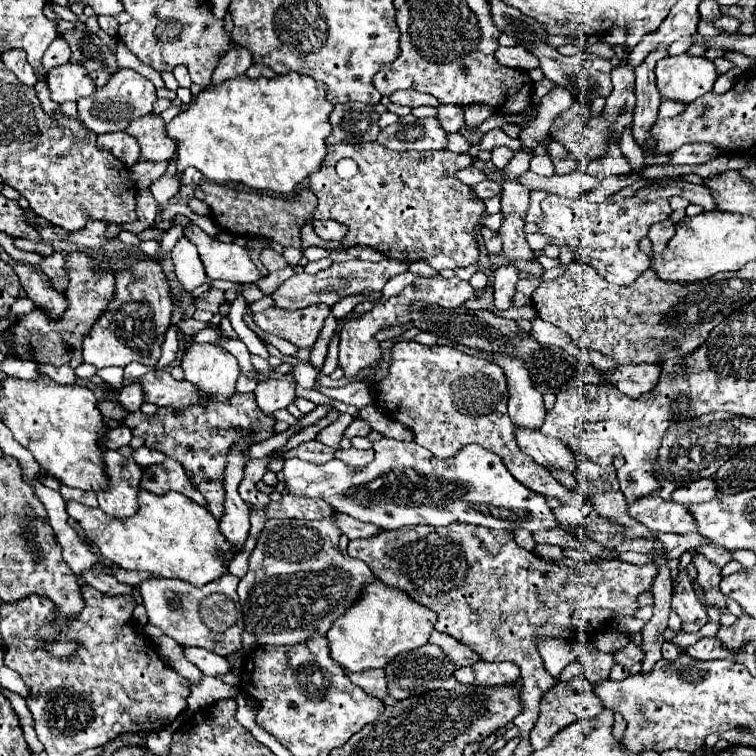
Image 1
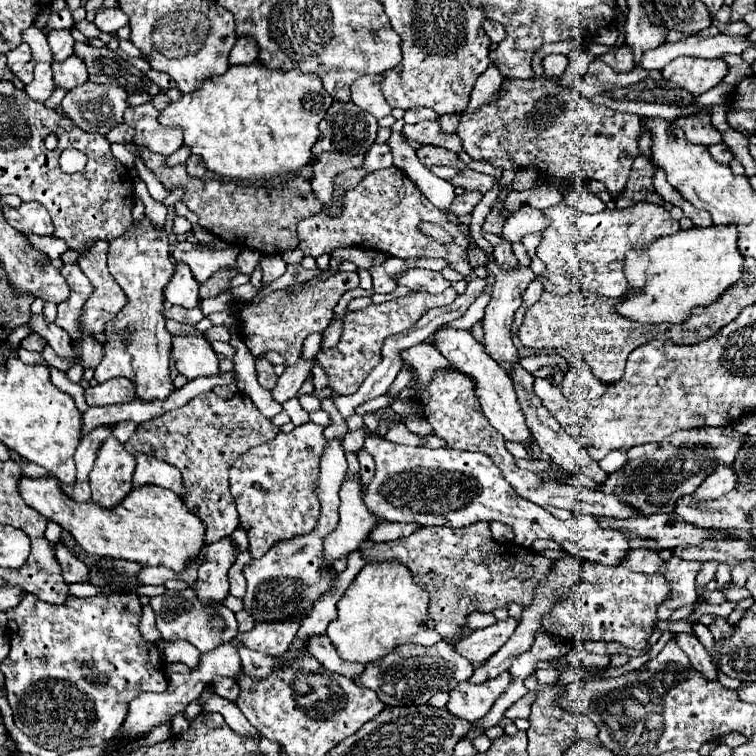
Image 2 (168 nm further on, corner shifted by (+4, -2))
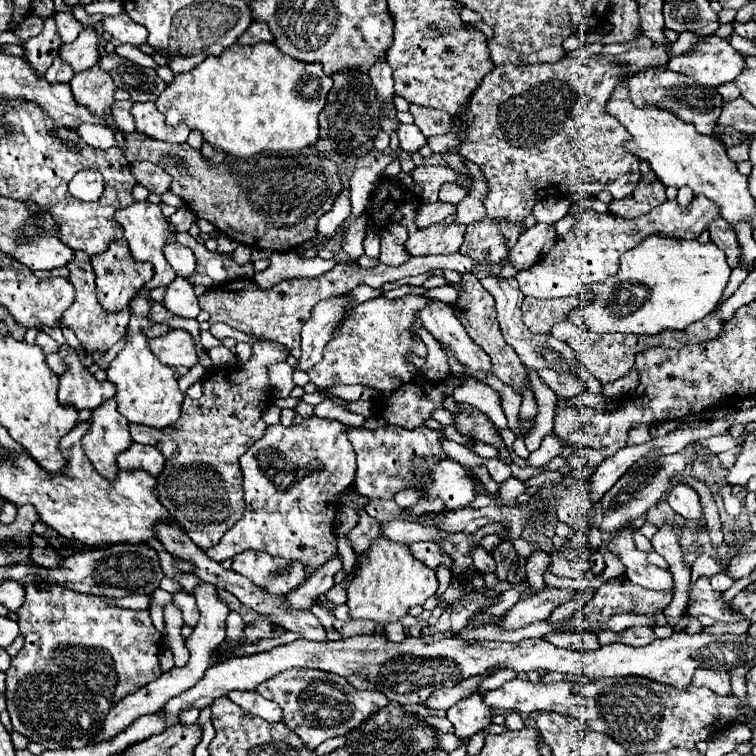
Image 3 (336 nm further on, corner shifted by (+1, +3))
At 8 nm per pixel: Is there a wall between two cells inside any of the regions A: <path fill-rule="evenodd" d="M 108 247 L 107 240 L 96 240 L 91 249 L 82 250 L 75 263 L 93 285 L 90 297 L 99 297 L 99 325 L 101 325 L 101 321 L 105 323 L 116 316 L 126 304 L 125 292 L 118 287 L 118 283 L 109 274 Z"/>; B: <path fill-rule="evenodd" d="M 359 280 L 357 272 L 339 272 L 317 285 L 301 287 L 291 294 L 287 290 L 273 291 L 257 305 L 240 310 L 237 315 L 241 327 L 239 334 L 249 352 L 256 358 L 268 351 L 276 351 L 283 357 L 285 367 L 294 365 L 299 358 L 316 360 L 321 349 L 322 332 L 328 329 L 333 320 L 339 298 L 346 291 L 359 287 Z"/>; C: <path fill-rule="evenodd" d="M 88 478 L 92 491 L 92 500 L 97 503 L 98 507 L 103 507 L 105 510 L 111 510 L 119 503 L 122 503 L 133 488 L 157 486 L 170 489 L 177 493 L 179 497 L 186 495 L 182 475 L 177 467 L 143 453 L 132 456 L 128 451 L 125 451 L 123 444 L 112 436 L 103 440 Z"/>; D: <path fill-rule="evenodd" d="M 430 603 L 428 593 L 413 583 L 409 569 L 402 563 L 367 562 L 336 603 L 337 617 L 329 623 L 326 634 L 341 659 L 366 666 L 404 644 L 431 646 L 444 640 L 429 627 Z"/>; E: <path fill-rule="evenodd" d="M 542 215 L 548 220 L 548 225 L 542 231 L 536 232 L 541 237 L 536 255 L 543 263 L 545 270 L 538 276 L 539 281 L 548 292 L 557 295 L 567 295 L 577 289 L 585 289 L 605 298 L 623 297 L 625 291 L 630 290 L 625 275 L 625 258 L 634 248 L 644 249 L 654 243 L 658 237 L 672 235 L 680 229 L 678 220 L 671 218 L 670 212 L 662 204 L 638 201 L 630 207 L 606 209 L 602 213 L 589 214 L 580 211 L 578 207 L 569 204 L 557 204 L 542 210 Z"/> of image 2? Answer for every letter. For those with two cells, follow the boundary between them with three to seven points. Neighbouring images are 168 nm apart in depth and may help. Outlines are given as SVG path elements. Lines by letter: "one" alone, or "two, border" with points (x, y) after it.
A: one
B: two, border (321, 333), (312, 333), (303, 341), (301, 357)
C: two, border (134, 456), (135, 466), (131, 477), (133, 487)
D: one
E: one

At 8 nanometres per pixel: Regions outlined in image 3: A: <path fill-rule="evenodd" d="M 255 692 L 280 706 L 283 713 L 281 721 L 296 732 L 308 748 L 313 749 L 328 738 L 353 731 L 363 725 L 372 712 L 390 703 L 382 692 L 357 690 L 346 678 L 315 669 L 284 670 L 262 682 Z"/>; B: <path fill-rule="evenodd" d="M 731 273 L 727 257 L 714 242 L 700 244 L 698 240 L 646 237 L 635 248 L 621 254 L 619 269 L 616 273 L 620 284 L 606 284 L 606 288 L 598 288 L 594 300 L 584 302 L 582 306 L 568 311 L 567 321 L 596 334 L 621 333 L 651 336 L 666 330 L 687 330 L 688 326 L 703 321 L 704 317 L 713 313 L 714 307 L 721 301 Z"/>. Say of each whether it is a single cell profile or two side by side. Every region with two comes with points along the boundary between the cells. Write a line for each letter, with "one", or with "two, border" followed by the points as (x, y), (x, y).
A: one
B: one

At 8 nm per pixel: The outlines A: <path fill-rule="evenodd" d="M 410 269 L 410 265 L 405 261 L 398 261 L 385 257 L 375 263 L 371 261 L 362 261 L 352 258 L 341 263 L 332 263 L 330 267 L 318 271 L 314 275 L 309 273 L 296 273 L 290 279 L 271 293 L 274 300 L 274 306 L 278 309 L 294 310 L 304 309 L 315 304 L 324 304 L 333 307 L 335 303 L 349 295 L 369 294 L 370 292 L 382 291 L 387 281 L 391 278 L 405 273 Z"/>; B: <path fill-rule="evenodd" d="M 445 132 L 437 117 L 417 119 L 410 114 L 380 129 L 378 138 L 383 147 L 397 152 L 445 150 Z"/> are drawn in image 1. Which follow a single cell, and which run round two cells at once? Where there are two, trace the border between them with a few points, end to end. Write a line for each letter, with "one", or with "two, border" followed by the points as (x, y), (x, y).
A: one
B: one

